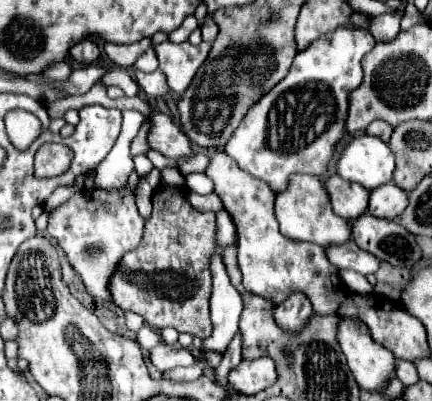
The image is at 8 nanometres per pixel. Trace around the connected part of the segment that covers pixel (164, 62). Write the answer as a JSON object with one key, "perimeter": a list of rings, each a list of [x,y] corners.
{"perimeter":[[[164,41],[156,45],[154,51],[160,61],[162,73],[166,75],[170,91],[182,95],[182,91],[186,91],[186,87],[194,79],[198,67],[206,61],[210,53],[210,43],[202,41],[200,45],[192,45],[184,41],[176,45],[176,43]]]}

